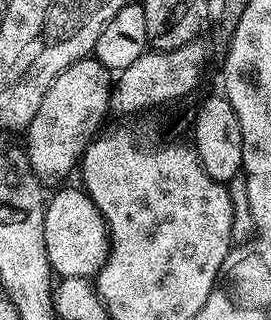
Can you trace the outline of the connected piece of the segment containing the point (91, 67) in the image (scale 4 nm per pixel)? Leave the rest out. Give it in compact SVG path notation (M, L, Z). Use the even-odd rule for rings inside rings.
M94 57L80 59L54 77L50 89L46 89L42 97L42 105L38 105L38 113L34 113L34 121L30 121L26 129L28 163L41 183L63 184L75 167L77 170L85 149L101 130L104 113L109 112L113 82L113 72Z

